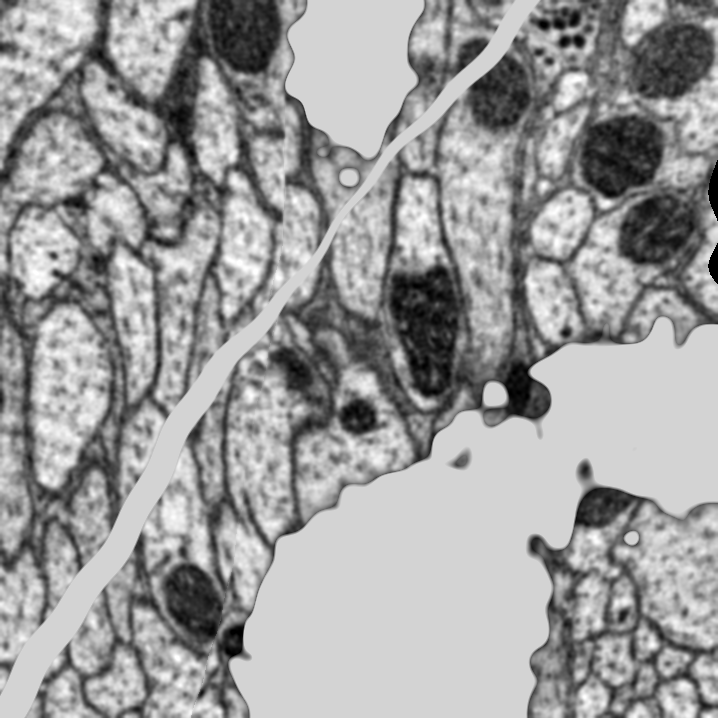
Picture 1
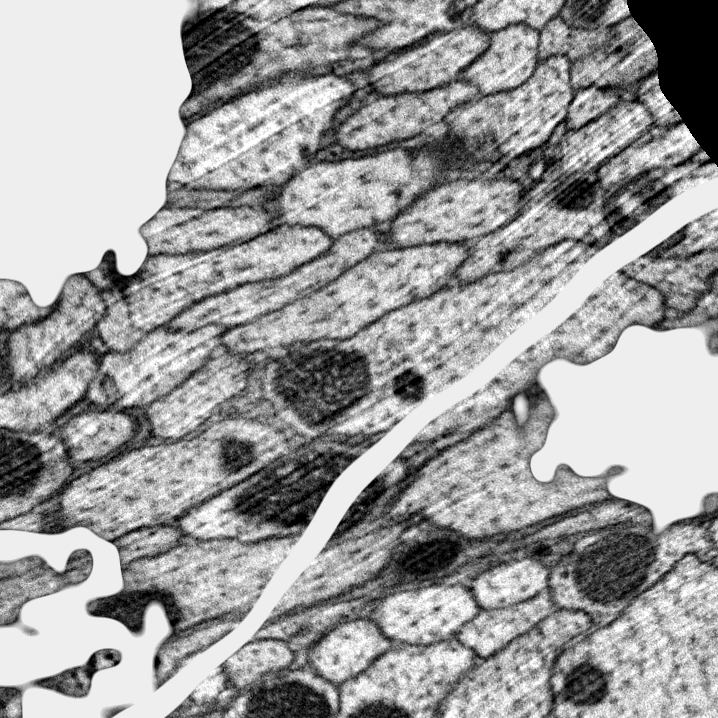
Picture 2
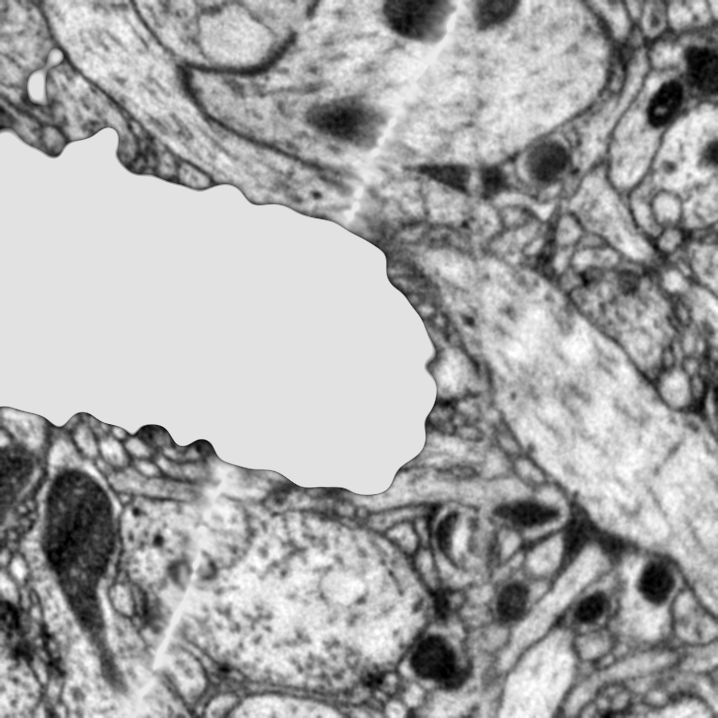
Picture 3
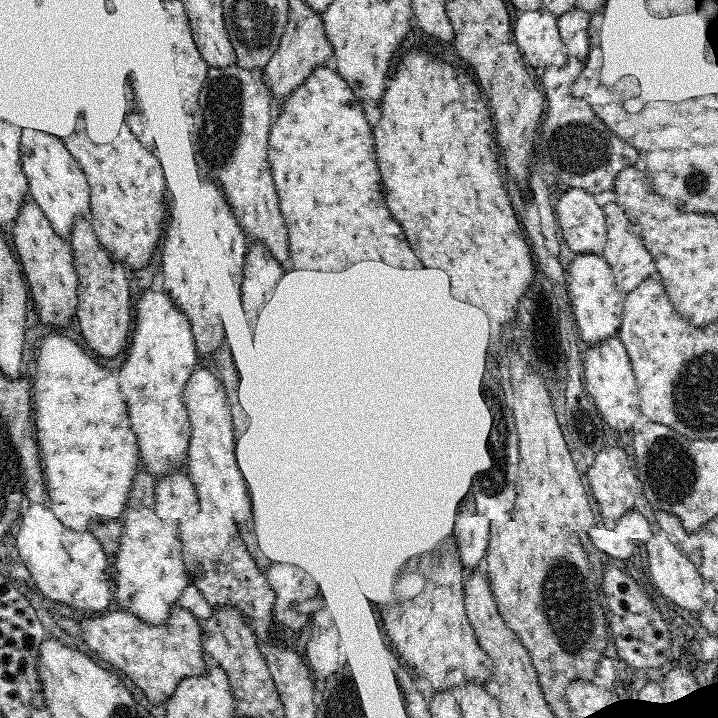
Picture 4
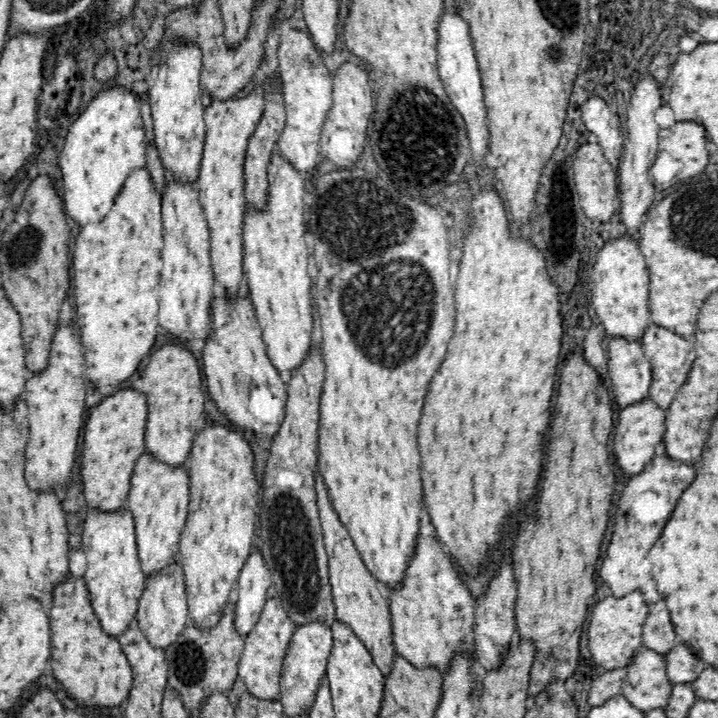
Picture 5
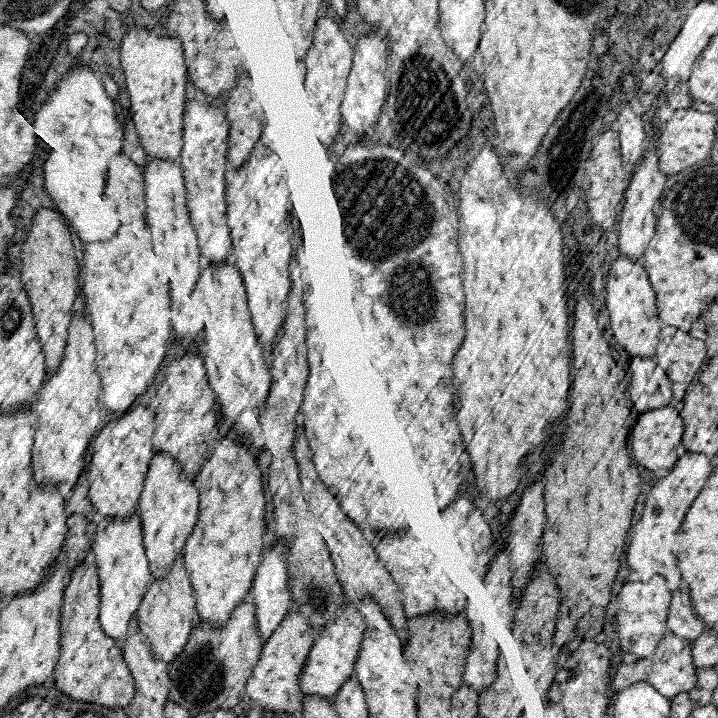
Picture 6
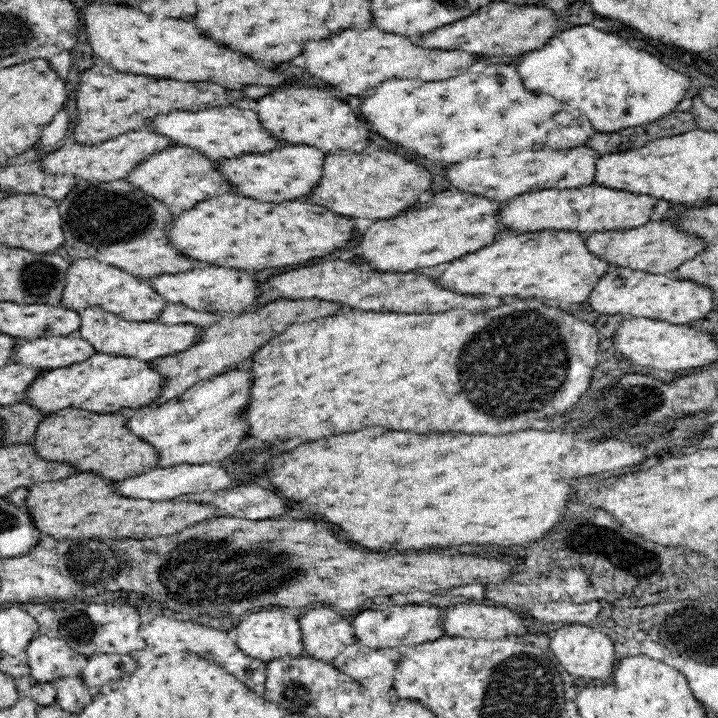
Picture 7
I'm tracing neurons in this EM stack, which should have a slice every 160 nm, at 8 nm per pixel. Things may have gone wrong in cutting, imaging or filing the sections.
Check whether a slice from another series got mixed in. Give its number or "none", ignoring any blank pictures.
3

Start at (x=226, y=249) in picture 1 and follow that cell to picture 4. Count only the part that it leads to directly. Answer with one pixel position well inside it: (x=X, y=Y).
(x=295, y=573)

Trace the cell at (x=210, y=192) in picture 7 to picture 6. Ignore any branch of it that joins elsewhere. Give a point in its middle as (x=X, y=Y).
(x=168, y=611)

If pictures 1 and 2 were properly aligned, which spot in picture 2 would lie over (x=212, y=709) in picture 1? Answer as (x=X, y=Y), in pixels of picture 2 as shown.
(x=601, y=94)

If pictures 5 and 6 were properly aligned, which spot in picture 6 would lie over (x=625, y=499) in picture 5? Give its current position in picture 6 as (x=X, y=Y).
(x=649, y=488)

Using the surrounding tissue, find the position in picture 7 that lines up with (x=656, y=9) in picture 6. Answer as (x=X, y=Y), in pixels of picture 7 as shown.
(x=710, y=620)

